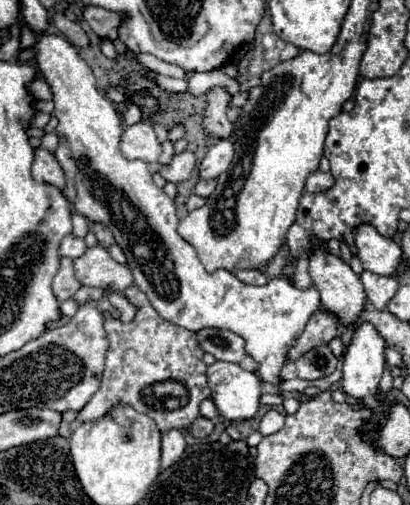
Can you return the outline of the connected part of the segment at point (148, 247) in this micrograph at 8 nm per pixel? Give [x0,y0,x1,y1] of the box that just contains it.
[36,33,320,387]

